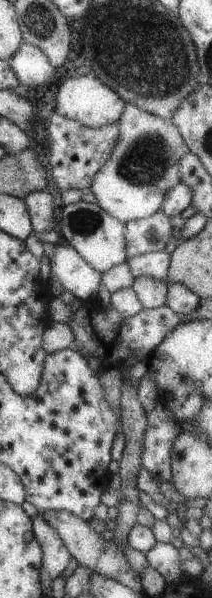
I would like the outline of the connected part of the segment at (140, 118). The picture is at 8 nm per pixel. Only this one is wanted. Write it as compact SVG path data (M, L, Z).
M126 103L118 122L119 139L115 143L115 149L111 151L109 161L95 173L88 190L93 192L97 204L103 211L115 219L127 223L131 220L148 218L161 210L167 192L181 181L179 159L183 157L183 154L187 155L188 147L179 133L179 129L170 120L147 113L131 103Z

